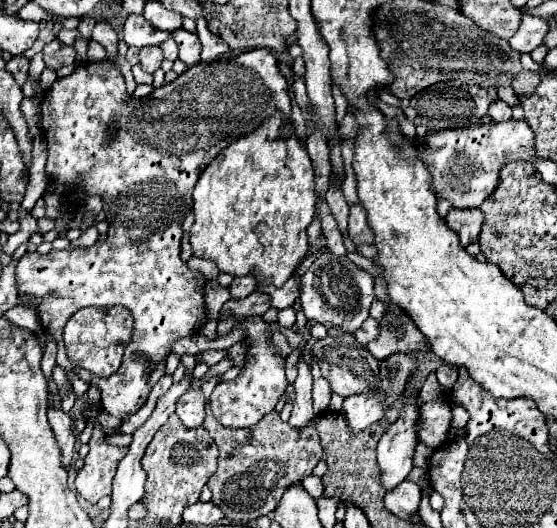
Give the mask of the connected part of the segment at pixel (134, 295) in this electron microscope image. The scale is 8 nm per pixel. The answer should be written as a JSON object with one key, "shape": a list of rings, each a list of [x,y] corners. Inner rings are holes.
{"shape":[[[101,20],[101,22],[95,24],[91,39],[103,45],[106,50],[106,56],[101,62],[77,66],[71,76],[61,78],[61,80],[57,80],[57,82],[51,86],[51,90],[45,94],[43,104],[41,104],[41,112],[43,112],[43,138],[45,138],[47,148],[49,148],[49,156],[47,156],[47,176],[53,178],[53,180],[57,180],[57,182],[63,182],[63,184],[75,180],[77,176],[81,176],[81,182],[79,182],[79,186],[75,188],[77,192],[67,192],[65,198],[75,200],[75,198],[85,198],[85,196],[87,196],[87,198],[89,198],[89,196],[101,196],[101,198],[105,200],[105,208],[103,208],[103,210],[105,210],[107,222],[109,222],[107,239],[105,242],[97,242],[93,246],[85,249],[78,247],[68,248],[61,250],[61,252],[59,252],[59,250],[51,250],[49,254],[27,252],[27,254],[19,260],[19,264],[17,264],[17,284],[19,284],[19,290],[21,290],[21,292],[29,292],[29,294],[41,298],[41,304],[39,304],[35,310],[37,310],[37,314],[39,314],[39,320],[41,320],[43,328],[45,328],[47,332],[51,332],[53,338],[55,338],[55,342],[57,342],[57,350],[59,350],[59,352],[57,352],[57,364],[59,364],[61,368],[67,368],[67,370],[75,370],[75,366],[73,366],[71,360],[67,358],[65,346],[59,344],[59,340],[63,340],[63,326],[67,324],[67,318],[71,318],[71,314],[75,314],[77,310],[81,310],[81,308],[85,308],[85,306],[105,308],[105,306],[113,306],[113,304],[121,304],[121,306],[125,306],[127,310],[131,310],[131,314],[135,316],[133,342],[129,344],[129,350],[125,350],[125,356],[123,356],[123,362],[121,362],[121,368],[117,370],[117,374],[113,374],[113,376],[109,376],[109,378],[83,378],[85,382],[91,382],[91,384],[95,384],[95,386],[101,390],[103,410],[105,410],[107,414],[111,414],[111,416],[115,416],[115,418],[125,418],[125,416],[129,416],[129,414],[139,412],[141,406],[147,402],[147,396],[149,396],[149,392],[151,392],[151,386],[147,386],[147,380],[149,380],[149,376],[151,376],[149,364],[159,364],[161,360],[165,360],[167,354],[171,352],[171,344],[173,344],[175,340],[179,340],[179,338],[183,338],[183,336],[191,336],[193,332],[199,332],[201,326],[205,324],[205,298],[203,298],[205,278],[203,278],[201,272],[191,270],[191,268],[187,266],[187,262],[181,258],[181,224],[183,224],[183,220],[185,220],[189,208],[193,206],[191,192],[193,192],[193,188],[195,188],[195,184],[197,184],[197,180],[199,180],[199,174],[211,164],[211,160],[213,160],[227,144],[231,144],[231,142],[237,140],[239,136],[243,136],[243,134],[251,132],[253,128],[257,128],[259,122],[263,122],[263,120],[269,116],[269,112],[281,110],[281,112],[289,118],[289,116],[291,116],[291,100],[289,100],[289,94],[287,94],[287,80],[285,80],[283,74],[279,72],[279,66],[277,66],[275,56],[273,56],[269,50],[265,50],[265,48],[241,52],[241,54],[237,54],[237,56],[221,58],[221,60],[215,60],[215,62],[209,62],[209,64],[199,62],[199,64],[191,66],[187,72],[183,72],[175,82],[157,88],[153,94],[149,94],[149,96],[145,96],[145,98],[141,98],[141,100],[135,100],[135,98],[127,100],[127,98],[125,98],[125,78],[123,78],[121,70],[119,70],[117,64],[115,64],[115,58],[117,58],[117,44],[119,44],[117,32],[111,28],[109,22]],[[111,124],[117,124],[119,130],[117,130],[111,138],[107,138],[107,126],[111,126]],[[137,354],[141,354],[143,358],[147,358],[147,360],[151,360],[151,362],[135,362],[135,360],[137,360],[137,358],[135,358]]]}

